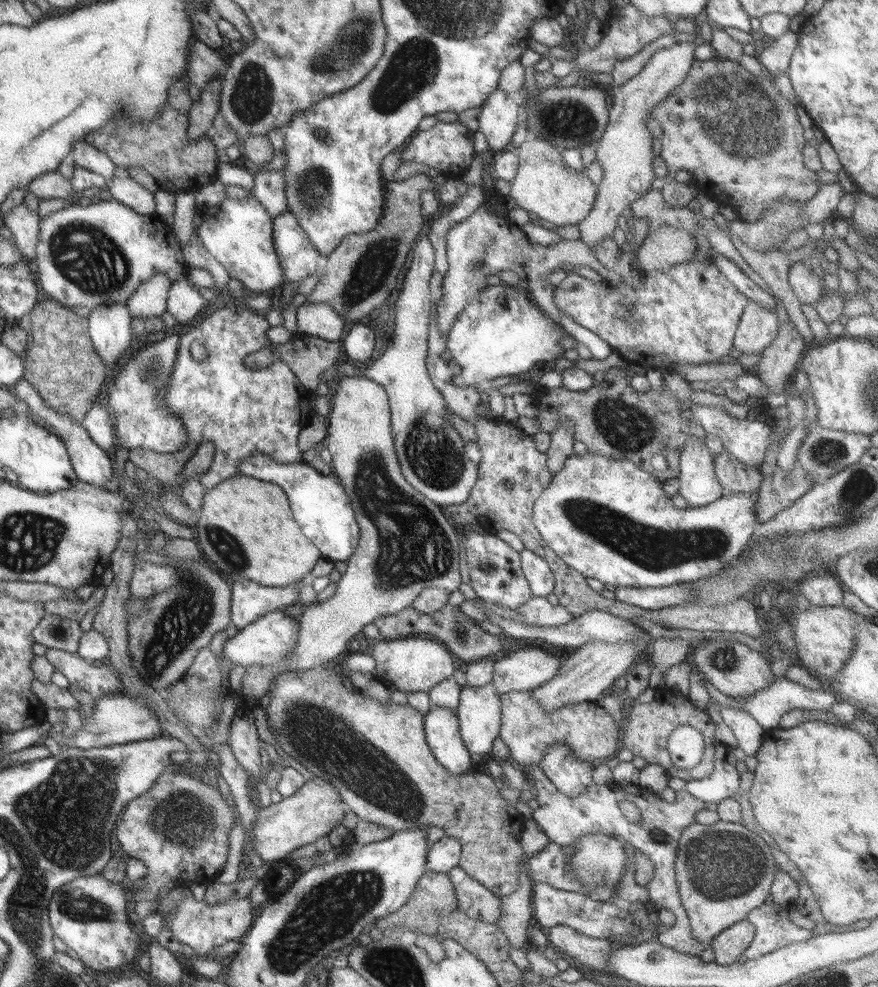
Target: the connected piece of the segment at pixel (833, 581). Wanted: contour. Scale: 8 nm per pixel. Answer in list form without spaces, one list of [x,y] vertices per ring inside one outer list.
[[[835,575],[828,577],[807,576],[806,582],[802,582],[800,592],[814,606],[838,607],[842,604],[844,594],[843,584]]]

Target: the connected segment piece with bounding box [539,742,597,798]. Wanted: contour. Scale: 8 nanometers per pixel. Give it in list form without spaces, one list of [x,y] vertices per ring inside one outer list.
[[[563,742],[553,744],[539,767],[554,786],[570,798],[576,798],[593,784],[593,768],[597,763],[580,760]]]

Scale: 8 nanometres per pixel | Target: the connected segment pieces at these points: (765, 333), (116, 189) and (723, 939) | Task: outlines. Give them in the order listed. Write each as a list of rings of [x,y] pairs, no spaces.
[[[749,299],[733,338],[733,347],[740,354],[758,354],[770,346],[778,334],[779,326],[776,309],[764,309]]]
[[[118,172],[114,178],[108,180],[112,198],[129,206],[134,212],[142,215],[152,215],[155,212],[155,198],[152,192],[125,172]]]
[[[747,919],[723,930],[709,942],[715,954],[714,963],[722,966],[735,963],[750,946],[755,934],[756,928]]]

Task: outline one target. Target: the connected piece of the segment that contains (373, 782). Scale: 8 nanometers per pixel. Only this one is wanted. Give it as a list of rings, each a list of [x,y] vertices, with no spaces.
[[[314,668],[305,671],[288,671],[278,674],[274,680],[273,688],[271,690],[272,697],[270,697],[270,704],[266,707],[265,714],[267,716],[270,731],[273,732],[274,738],[283,750],[290,756],[293,756],[298,762],[304,766],[308,766],[308,772],[314,775],[314,778],[322,778],[326,782],[330,782],[334,788],[341,794],[343,802],[348,804],[350,810],[360,816],[362,820],[372,822],[391,830],[392,833],[408,830],[410,828],[429,828],[438,826],[446,830],[446,836],[457,838],[461,844],[461,860],[460,867],[466,874],[469,874],[474,880],[484,885],[492,894],[497,897],[508,896],[518,890],[519,887],[519,864],[526,860],[523,856],[523,848],[521,845],[521,832],[526,818],[521,815],[519,810],[516,810],[515,804],[508,802],[502,797],[498,791],[492,777],[486,774],[479,774],[478,772],[470,772],[470,774],[462,774],[462,776],[452,776],[446,768],[442,766],[441,762],[433,755],[428,743],[426,742],[423,714],[418,712],[415,708],[406,704],[397,704],[392,701],[387,704],[382,704],[369,696],[359,692],[356,688],[352,691],[347,690],[346,686],[340,679],[341,670],[334,668]]]

